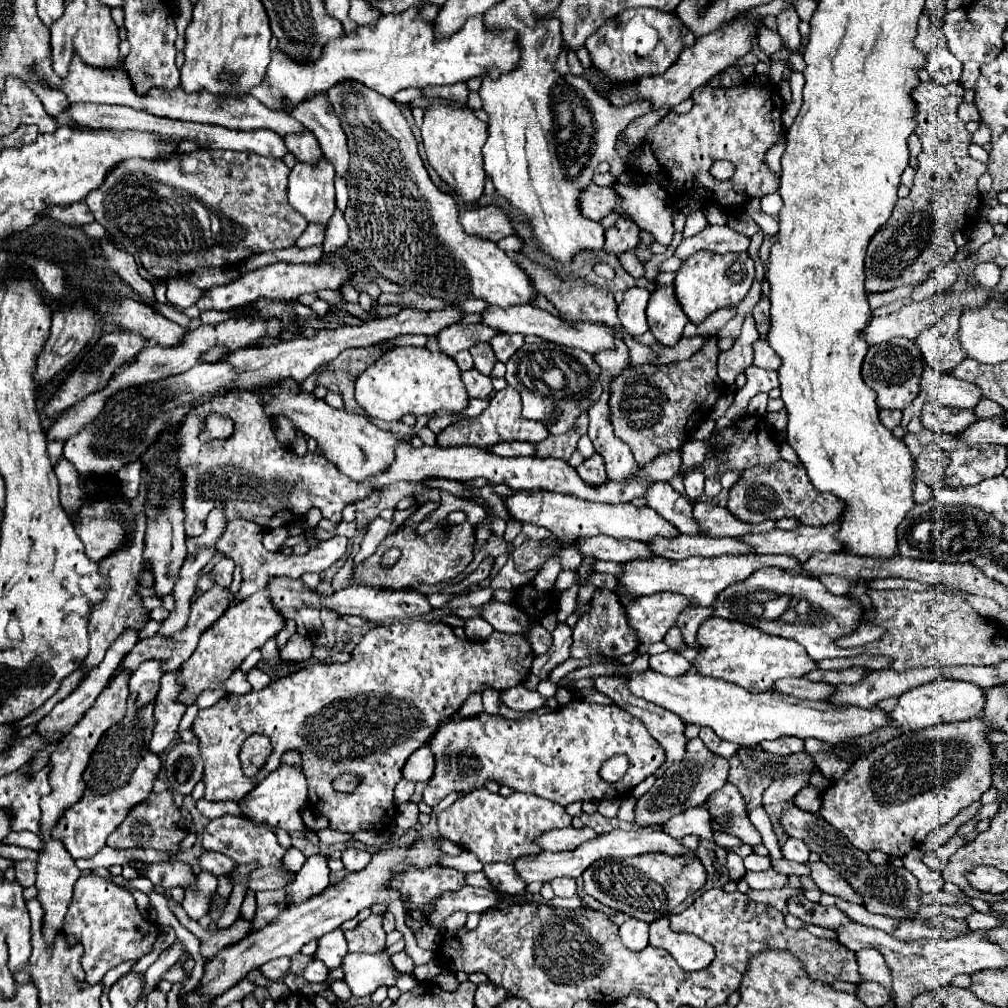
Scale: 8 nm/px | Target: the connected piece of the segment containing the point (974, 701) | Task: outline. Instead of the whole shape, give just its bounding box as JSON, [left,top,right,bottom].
[890,679,986,731]

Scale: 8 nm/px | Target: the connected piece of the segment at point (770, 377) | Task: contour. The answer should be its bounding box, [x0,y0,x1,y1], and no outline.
[746,367,778,401]

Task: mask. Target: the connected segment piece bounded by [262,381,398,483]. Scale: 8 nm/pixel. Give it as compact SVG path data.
M286 381L286 383L280 383L278 387L270 387L266 393L262 393L262 397L264 397L264 409L268 415L288 417L296 429L316 439L326 459L330 459L350 479L360 483L366 477L382 473L390 467L398 439L392 433L372 425L366 417L350 415L344 409L332 409L322 399L314 399L314 395L302 393L294 381Z

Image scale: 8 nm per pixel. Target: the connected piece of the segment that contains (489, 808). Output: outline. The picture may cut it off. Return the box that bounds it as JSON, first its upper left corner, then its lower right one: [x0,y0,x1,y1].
[438,787,572,863]

